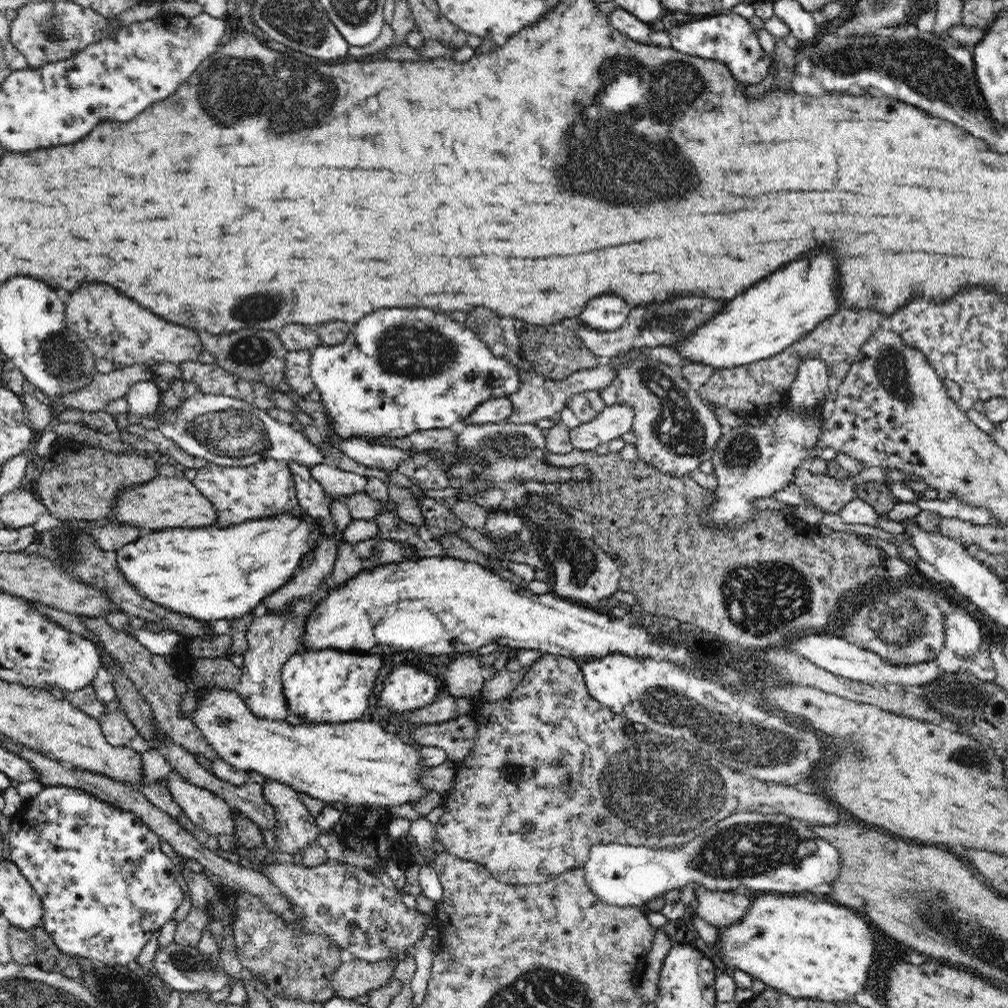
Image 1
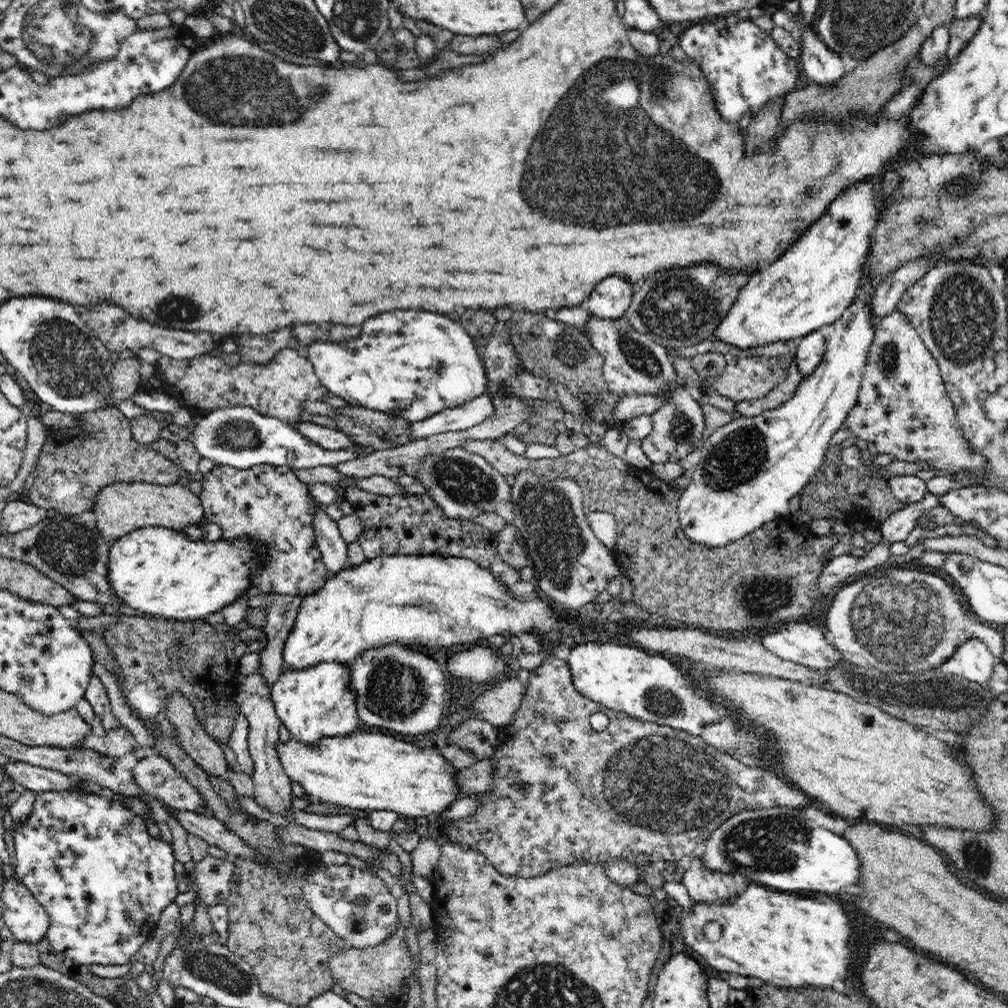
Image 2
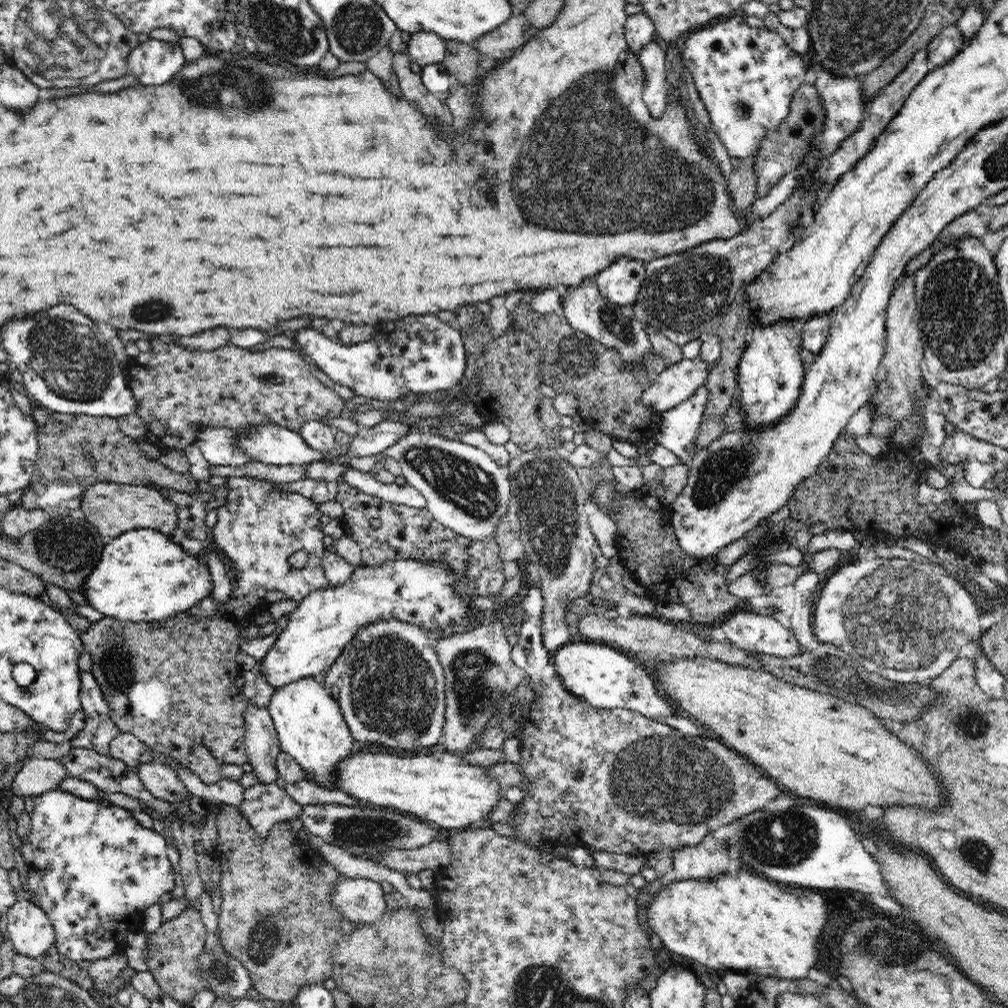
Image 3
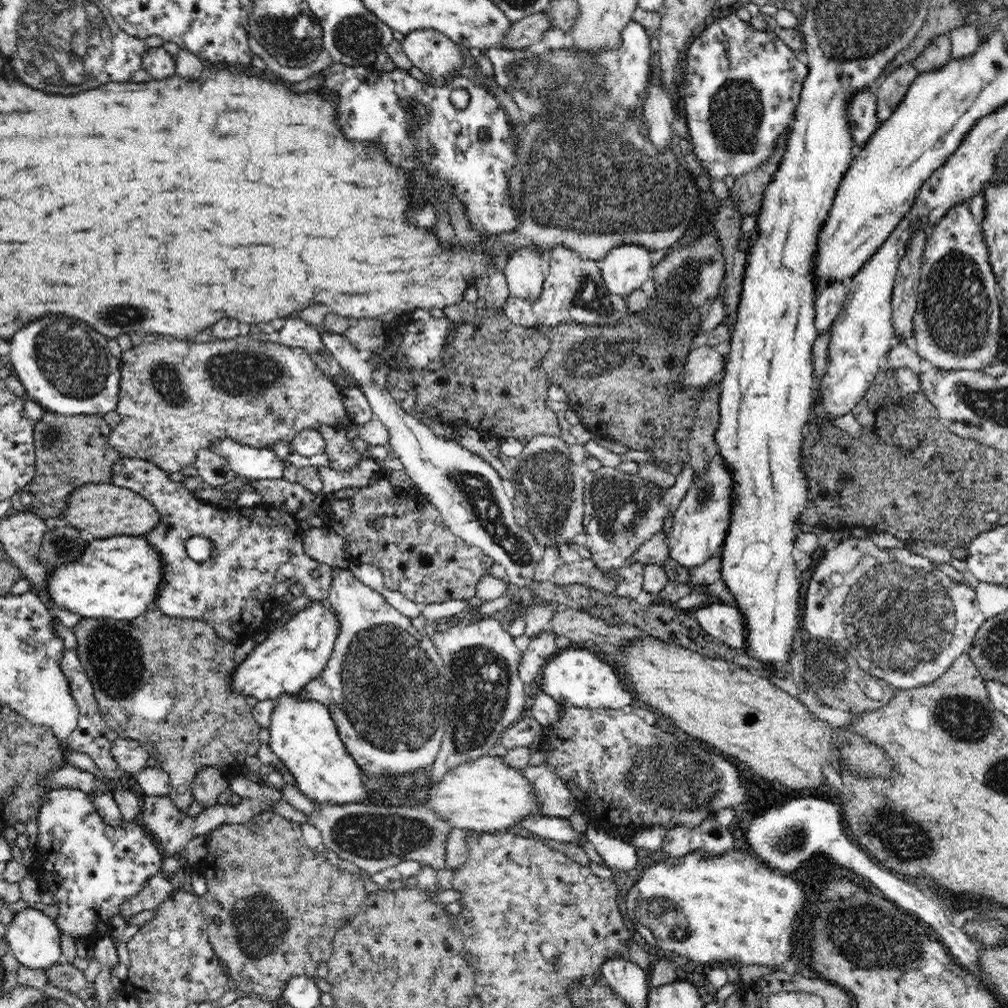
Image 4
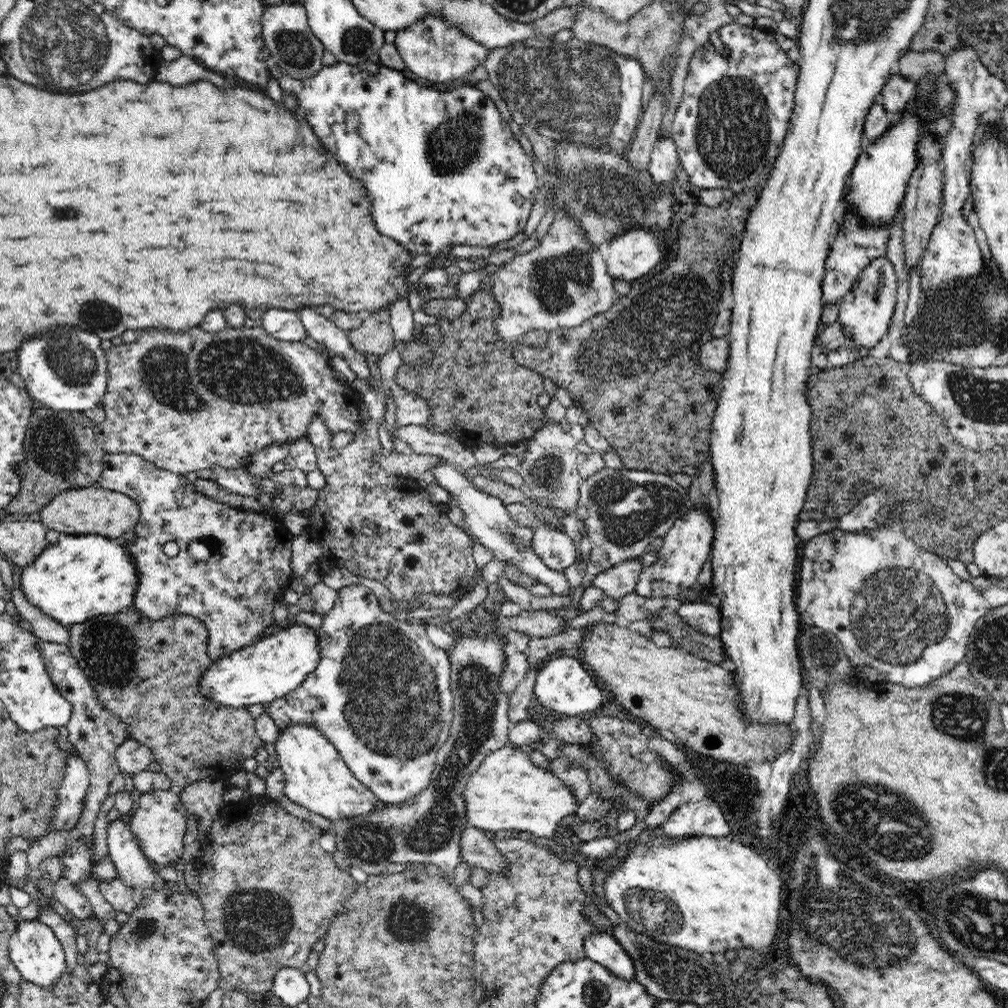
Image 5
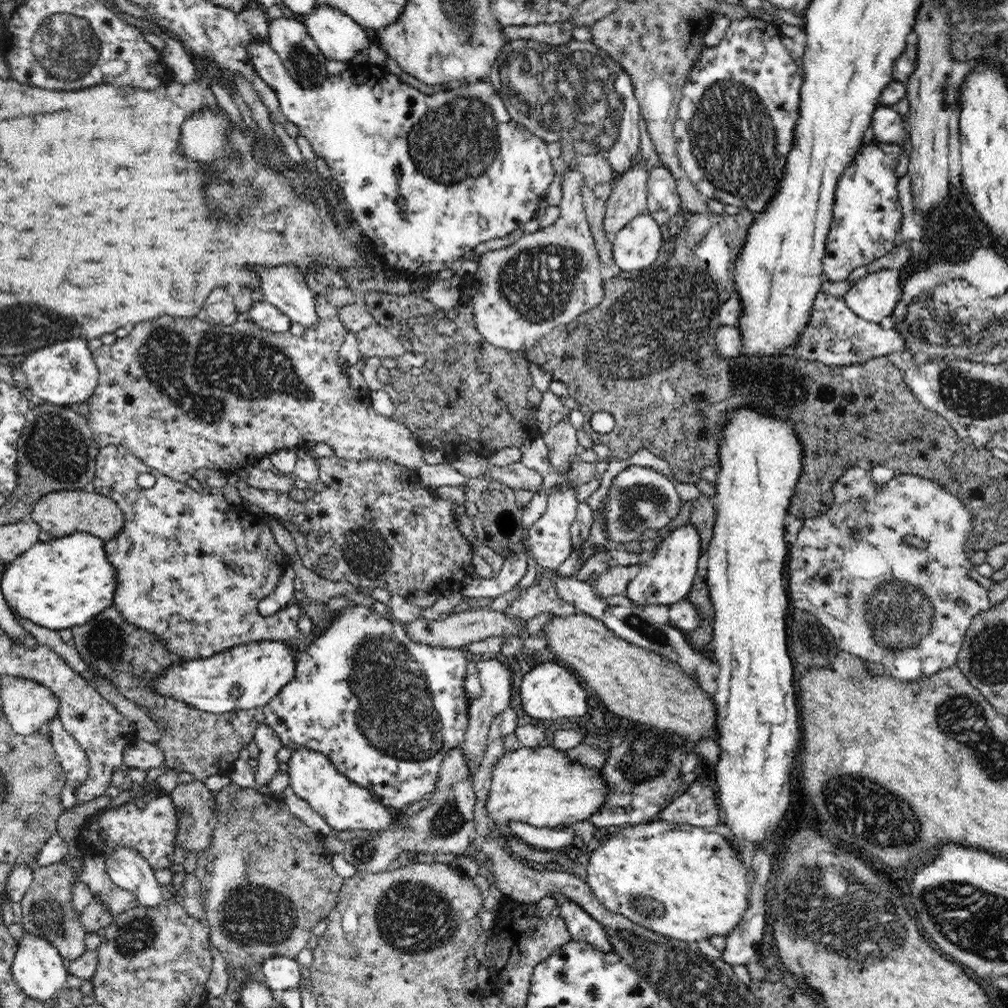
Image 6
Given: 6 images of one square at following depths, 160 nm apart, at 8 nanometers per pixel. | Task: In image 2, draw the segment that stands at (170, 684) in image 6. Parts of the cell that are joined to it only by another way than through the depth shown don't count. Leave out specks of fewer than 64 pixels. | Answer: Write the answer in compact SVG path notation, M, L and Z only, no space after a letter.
M385 555L366 560L356 567L345 568L336 575L331 574L323 588L306 595L301 602L294 628L284 646L284 668L310 668L324 661L336 664L350 664L360 654L372 648L387 647L388 644L424 644L430 648L446 649L454 644L472 644L480 638L490 638L494 634L512 632L520 634L540 634L546 640L578 640L584 632L578 622L560 620L556 608L550 608L544 598L520 602L502 586L490 571L481 568L475 561L444 555Z

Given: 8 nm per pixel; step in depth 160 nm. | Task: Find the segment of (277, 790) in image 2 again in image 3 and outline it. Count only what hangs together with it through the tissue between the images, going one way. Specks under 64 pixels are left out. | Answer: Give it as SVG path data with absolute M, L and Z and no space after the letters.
M252 699L248 702L248 708L244 712L244 722L246 723L246 736L244 744L248 753L248 763L253 767L253 773L258 777L260 784L281 783L276 769L276 756L281 751L280 741L277 736L274 721L270 716L269 709L260 708Z

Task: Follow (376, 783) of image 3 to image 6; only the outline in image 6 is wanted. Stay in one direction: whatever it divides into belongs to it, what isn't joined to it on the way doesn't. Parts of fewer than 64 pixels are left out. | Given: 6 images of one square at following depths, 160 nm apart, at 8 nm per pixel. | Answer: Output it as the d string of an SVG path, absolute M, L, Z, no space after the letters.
M552 745L507 751L492 766L492 780L485 798L485 814L494 822L506 824L506 820L526 822L536 828L571 828L574 824L589 820L606 802L610 788L602 779L602 773L580 763L572 763L566 751L558 751Z

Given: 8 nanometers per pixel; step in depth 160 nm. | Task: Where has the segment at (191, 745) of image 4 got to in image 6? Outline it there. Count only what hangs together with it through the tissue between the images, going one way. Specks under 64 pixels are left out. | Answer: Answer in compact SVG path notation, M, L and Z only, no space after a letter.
M114 606L99 612L88 622L72 627L71 632L78 653L86 664L94 668L96 676L110 678L120 694L124 694L138 706L148 708L156 720L162 720L162 724L158 724L160 728L168 726L168 730L162 730L162 740L158 742L158 748L166 756L164 767L190 772L198 781L208 782L209 778L214 781L227 779L240 750L253 741L256 727L259 725L254 717L249 716L246 711L222 714L202 711L200 716L198 709L190 704L155 692L154 680L168 667L178 666L186 660L170 653L155 633L130 624Z

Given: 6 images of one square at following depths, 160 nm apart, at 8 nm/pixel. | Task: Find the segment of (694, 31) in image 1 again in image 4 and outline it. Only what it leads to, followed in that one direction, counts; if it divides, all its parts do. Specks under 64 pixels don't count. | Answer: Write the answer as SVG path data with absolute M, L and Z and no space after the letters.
M731 12L723 19L718 20L711 26L706 27L701 36L690 41L686 47L685 65L685 99L684 112L686 112L686 124L688 127L688 134L692 140L693 152L696 158L700 161L702 167L711 176L711 180L720 178L732 182L733 178L738 175L755 172L770 156L772 150L776 146L776 140L780 138L780 134L788 129L793 122L795 110L799 104L800 94L804 79L807 78L808 68L796 58L796 52L792 51L775 32L762 32L762 30L754 29L748 22L742 21L735 12Z

